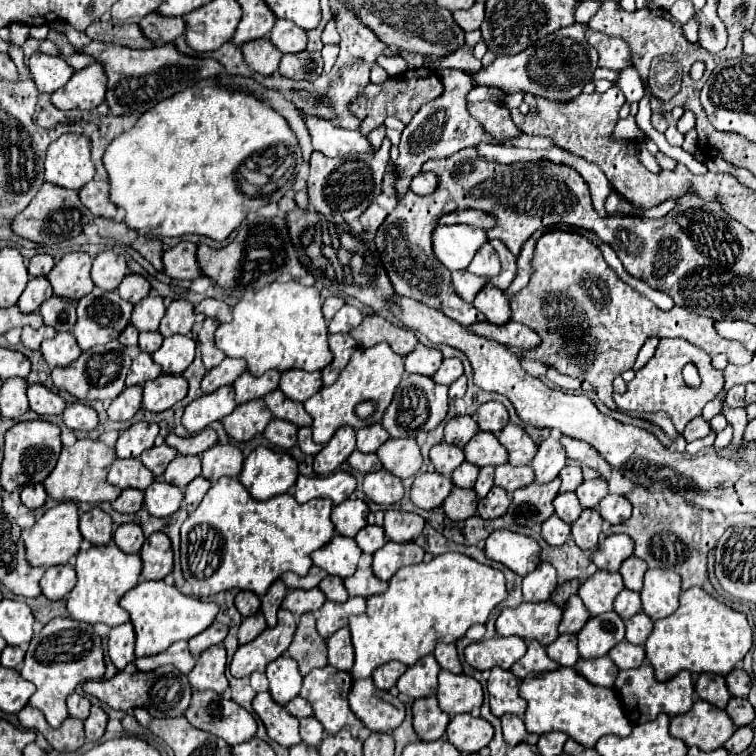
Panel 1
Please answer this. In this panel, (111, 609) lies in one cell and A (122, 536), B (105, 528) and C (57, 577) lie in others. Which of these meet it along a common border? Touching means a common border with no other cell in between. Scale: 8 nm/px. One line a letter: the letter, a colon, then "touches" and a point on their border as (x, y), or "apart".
A: touches (123, 550)
B: touches (103, 544)
C: touches (75, 582)

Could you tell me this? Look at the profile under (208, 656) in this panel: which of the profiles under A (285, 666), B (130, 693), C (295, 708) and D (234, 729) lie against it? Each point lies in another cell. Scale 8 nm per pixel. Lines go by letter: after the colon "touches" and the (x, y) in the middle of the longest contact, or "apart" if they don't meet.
A: apart
B: touches (189, 682)
C: apart
D: touches (208, 690)

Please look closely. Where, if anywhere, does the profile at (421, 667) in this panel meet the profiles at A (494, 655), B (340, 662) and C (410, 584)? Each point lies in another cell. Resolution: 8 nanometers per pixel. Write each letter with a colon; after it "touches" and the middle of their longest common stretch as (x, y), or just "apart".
A: apart
B: apart
C: touches (420, 658)

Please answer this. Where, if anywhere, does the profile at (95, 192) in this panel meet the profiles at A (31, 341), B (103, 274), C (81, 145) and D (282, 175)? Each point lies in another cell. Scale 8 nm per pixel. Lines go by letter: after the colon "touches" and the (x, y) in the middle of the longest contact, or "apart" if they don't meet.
A: apart
B: apart
C: touches (86, 183)
D: touches (109, 195)

